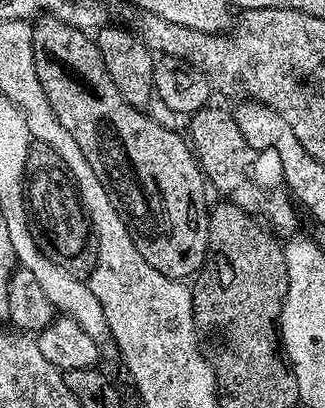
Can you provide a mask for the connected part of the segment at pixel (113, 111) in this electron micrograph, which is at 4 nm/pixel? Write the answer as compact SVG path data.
M46 17L33 27L33 47L39 84L43 84L43 92L47 92L47 100L51 100L55 116L59 116L59 124L71 132L83 156L87 156L87 164L91 164L95 176L103 180L103 188L107 188L111 204L115 204L119 216L127 224L131 240L135 240L135 248L139 248L139 256L143 256L155 272L163 272L163 276L192 279L196 270L205 265L203 253L204 244L209 241L210 207L205 206L207 179L190 143L184 137L181 139L180 133L163 128L147 112L135 109L119 96L119 88L115 88L111 76L105 73L96 41L84 29L59 18Z

